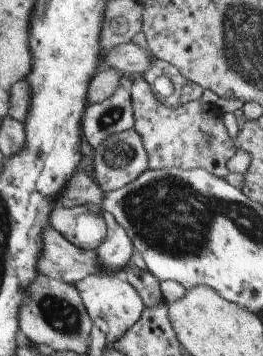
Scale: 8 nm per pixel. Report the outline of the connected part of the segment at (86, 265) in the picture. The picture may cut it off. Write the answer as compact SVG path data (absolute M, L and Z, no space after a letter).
M50 227L42 229L40 241L40 255L36 259L40 275L68 284L92 275L102 276L94 250L75 247Z

